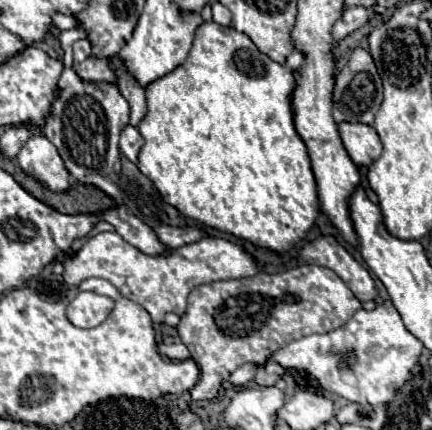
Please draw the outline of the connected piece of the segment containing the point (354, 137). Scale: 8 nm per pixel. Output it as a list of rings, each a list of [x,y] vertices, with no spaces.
[[[341,122],[339,134],[345,144],[345,150],[357,166],[369,166],[373,160],[379,158],[381,142],[373,126]]]

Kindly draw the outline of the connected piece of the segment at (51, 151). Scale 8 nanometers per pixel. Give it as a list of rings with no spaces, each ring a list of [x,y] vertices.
[[[35,134],[27,140],[17,154],[17,162],[25,174],[33,176],[53,192],[63,192],[71,186],[57,148],[43,134]]]

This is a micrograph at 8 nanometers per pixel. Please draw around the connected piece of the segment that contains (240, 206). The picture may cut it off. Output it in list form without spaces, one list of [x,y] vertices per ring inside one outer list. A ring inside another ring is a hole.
[[[203,22],[195,34],[195,42],[193,48],[187,56],[187,60],[177,66],[171,74],[151,82],[151,86],[145,88],[147,94],[147,114],[143,118],[143,122],[139,124],[139,132],[145,138],[145,144],[139,152],[139,170],[151,178],[151,182],[155,184],[155,188],[159,190],[159,194],[163,196],[163,200],[167,204],[171,204],[173,208],[177,208],[183,216],[201,222],[203,226],[215,228],[219,232],[225,234],[233,234],[241,240],[251,242],[257,248],[275,252],[275,254],[285,254],[291,248],[295,248],[295,244],[299,244],[303,240],[303,236],[307,236],[307,232],[313,228],[317,214],[319,214],[319,198],[317,198],[317,184],[311,172],[311,164],[309,164],[309,154],[307,148],[303,144],[303,140],[299,138],[299,134],[295,132],[293,126],[293,112],[291,112],[291,92],[295,86],[295,78],[293,72],[287,70],[285,66],[273,62],[271,58],[267,58],[265,54],[261,54],[257,50],[257,46],[241,32],[237,32],[235,28],[225,28],[219,26],[215,22]]]

